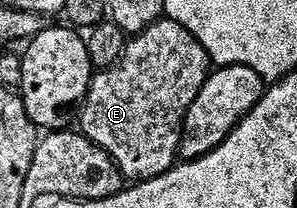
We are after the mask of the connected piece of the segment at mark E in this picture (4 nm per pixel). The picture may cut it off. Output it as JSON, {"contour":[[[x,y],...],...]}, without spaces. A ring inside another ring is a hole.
{"contour":[[[168,18],[155,20],[141,32],[126,39],[123,54],[110,68],[94,71],[89,77],[89,88],[79,105],[79,131],[116,162],[117,169],[126,181],[136,182],[155,178],[173,167],[178,159],[184,115],[210,71],[209,55],[205,53],[203,46],[199,46],[191,30],[183,30],[179,22]]]}

